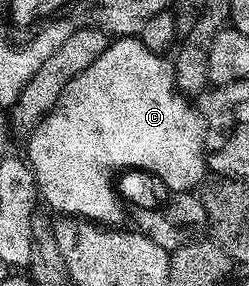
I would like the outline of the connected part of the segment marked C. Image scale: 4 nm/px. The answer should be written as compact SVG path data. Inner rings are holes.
M120 36L109 41L106 52L102 52L102 56L98 56L98 60L90 64L90 68L78 72L78 76L74 76L74 80L66 84L62 96L58 96L56 103L27 135L26 161L36 177L43 205L45 202L50 209L57 210L57 215L60 216L79 216L112 224L120 214L114 178L112 182L115 170L142 170L149 175L157 174L170 189L180 190L176 192L195 191L195 186L199 187L205 181L206 123L201 111L188 106L189 99L177 90L173 63L166 59L167 57L146 48L139 37Z

